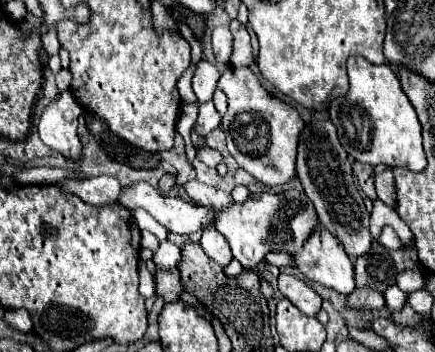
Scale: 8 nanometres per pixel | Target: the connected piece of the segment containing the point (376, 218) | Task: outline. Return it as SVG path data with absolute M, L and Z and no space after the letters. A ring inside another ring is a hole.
M375 201L373 211L371 211L371 225L369 225L369 233L373 233L373 239L377 239L381 235L381 229L385 225L391 225L397 231L397 235L401 237L401 241L405 243L405 247L413 245L413 235L407 229L405 221L397 215L397 211L391 209L391 207L387 207L381 201Z

